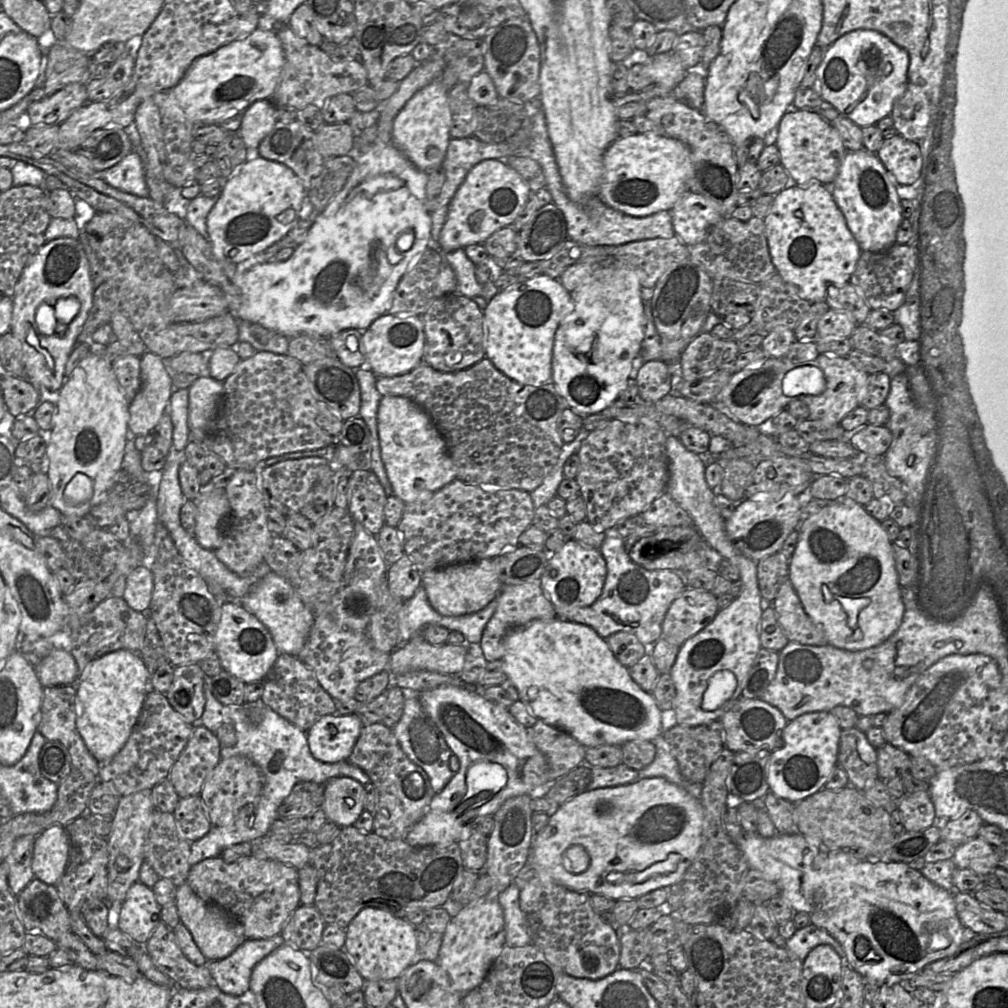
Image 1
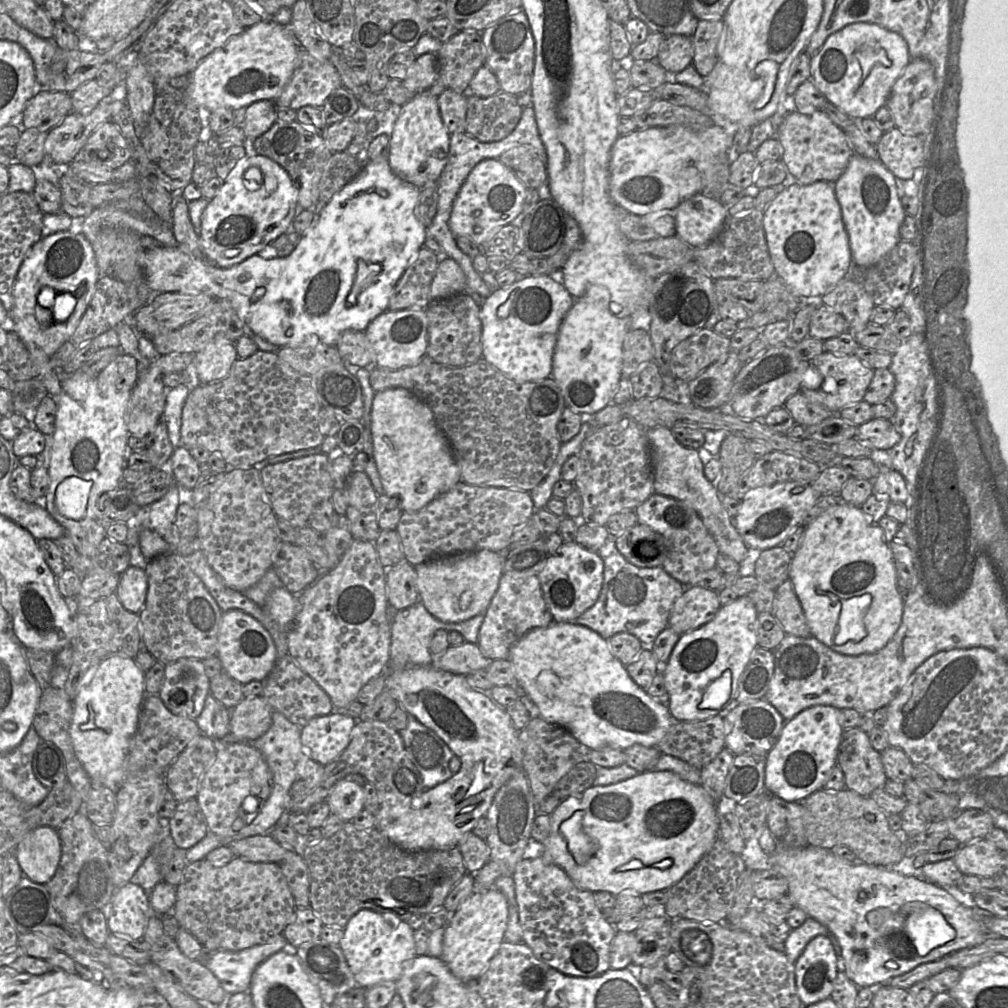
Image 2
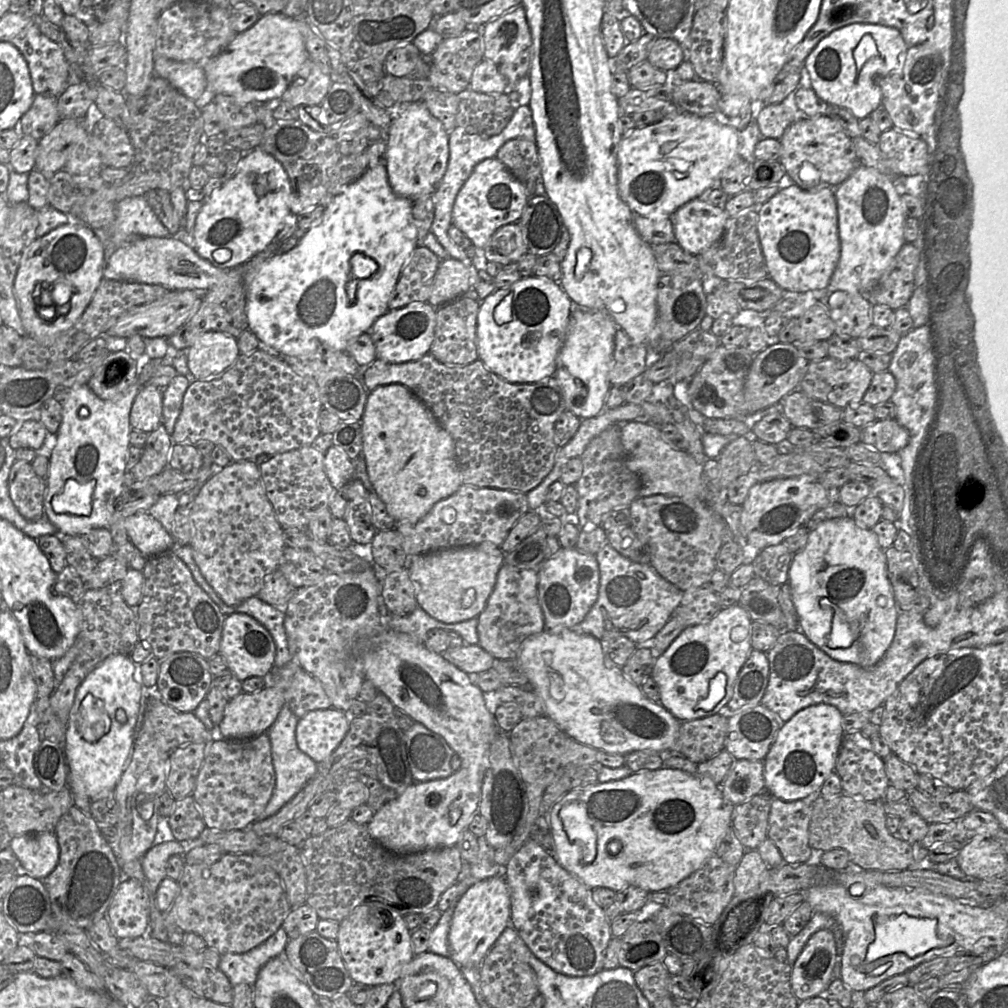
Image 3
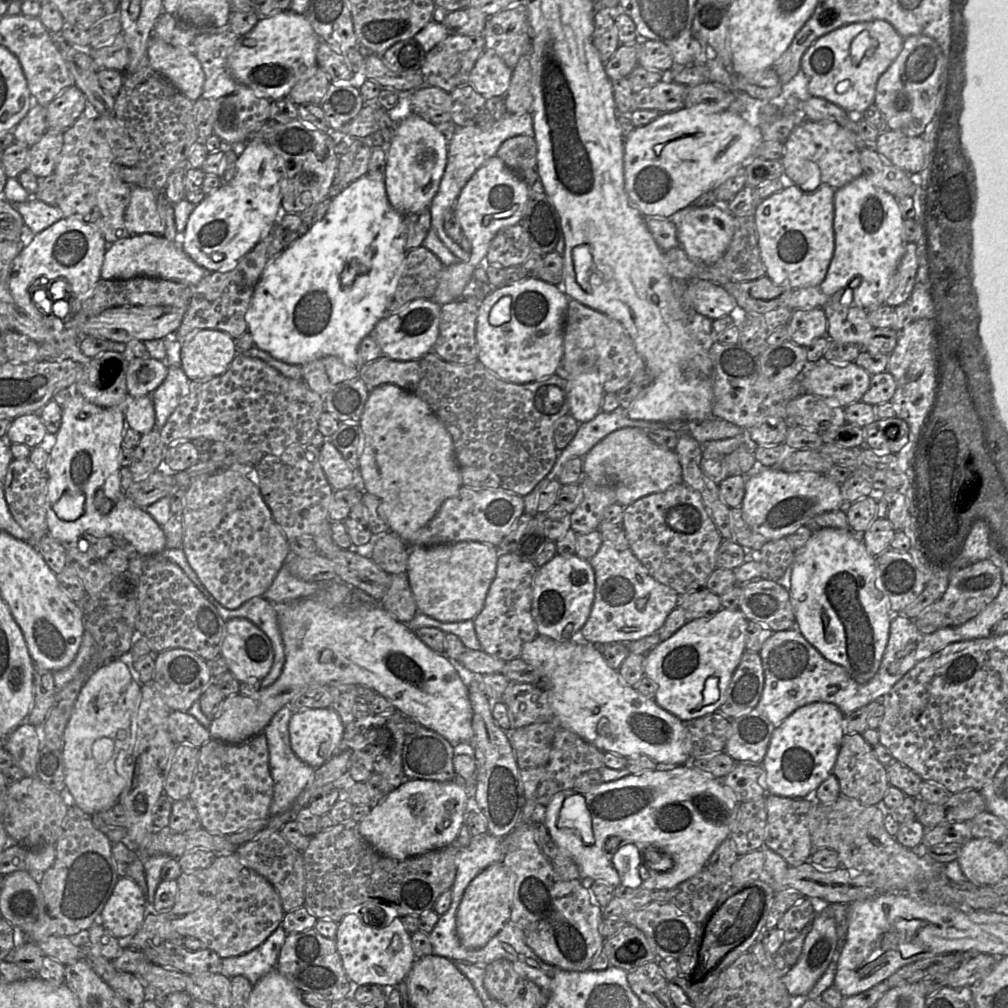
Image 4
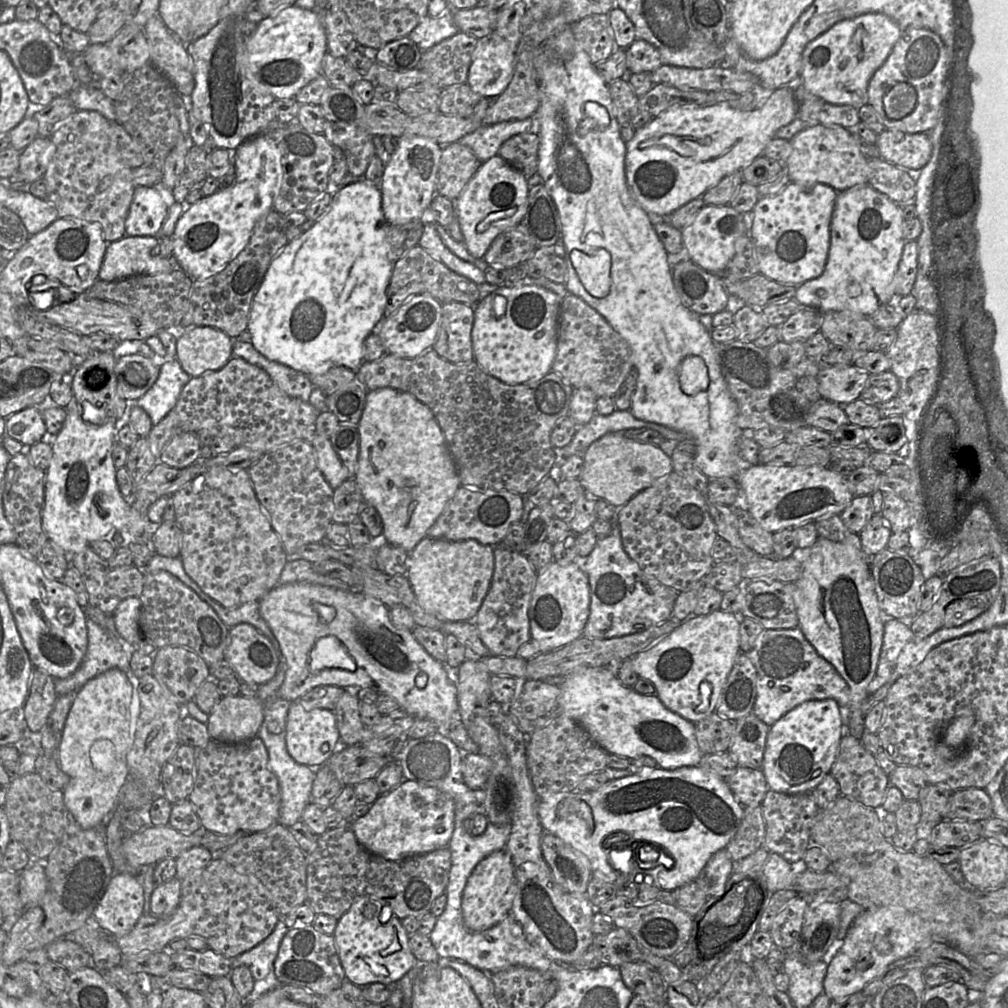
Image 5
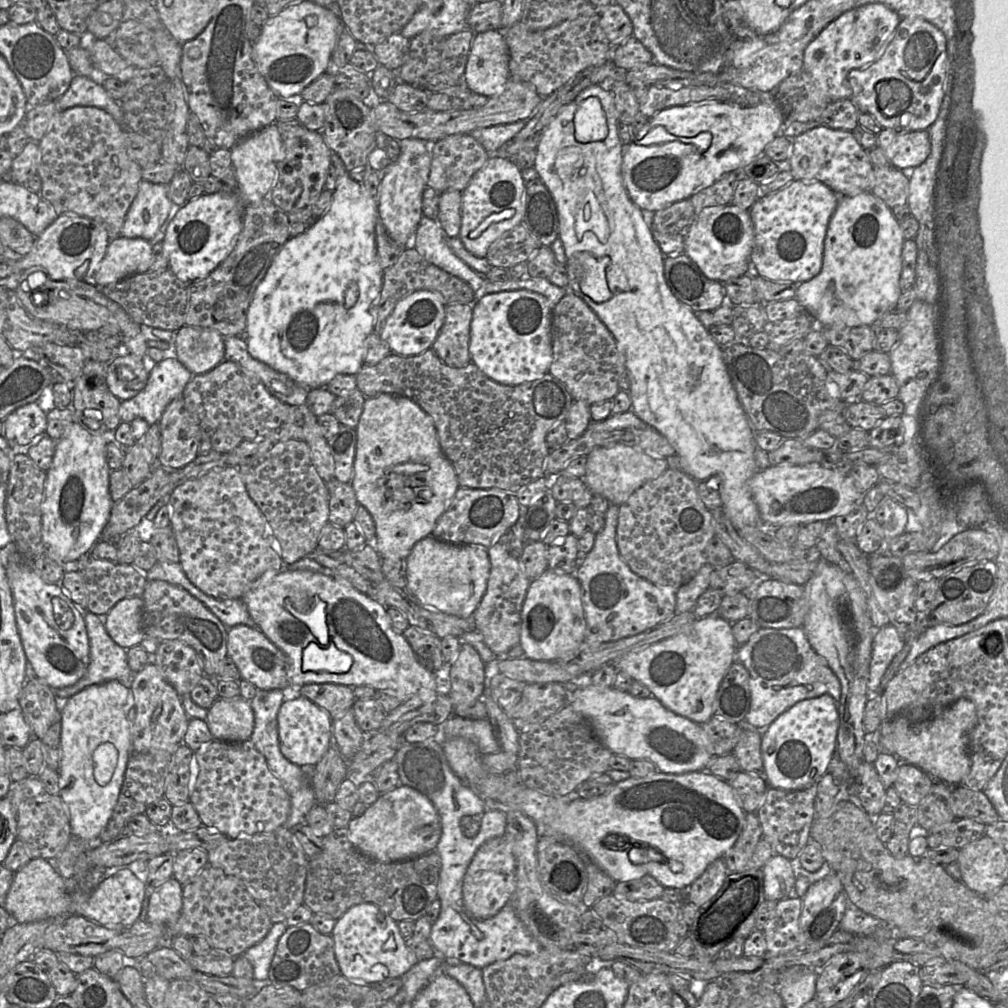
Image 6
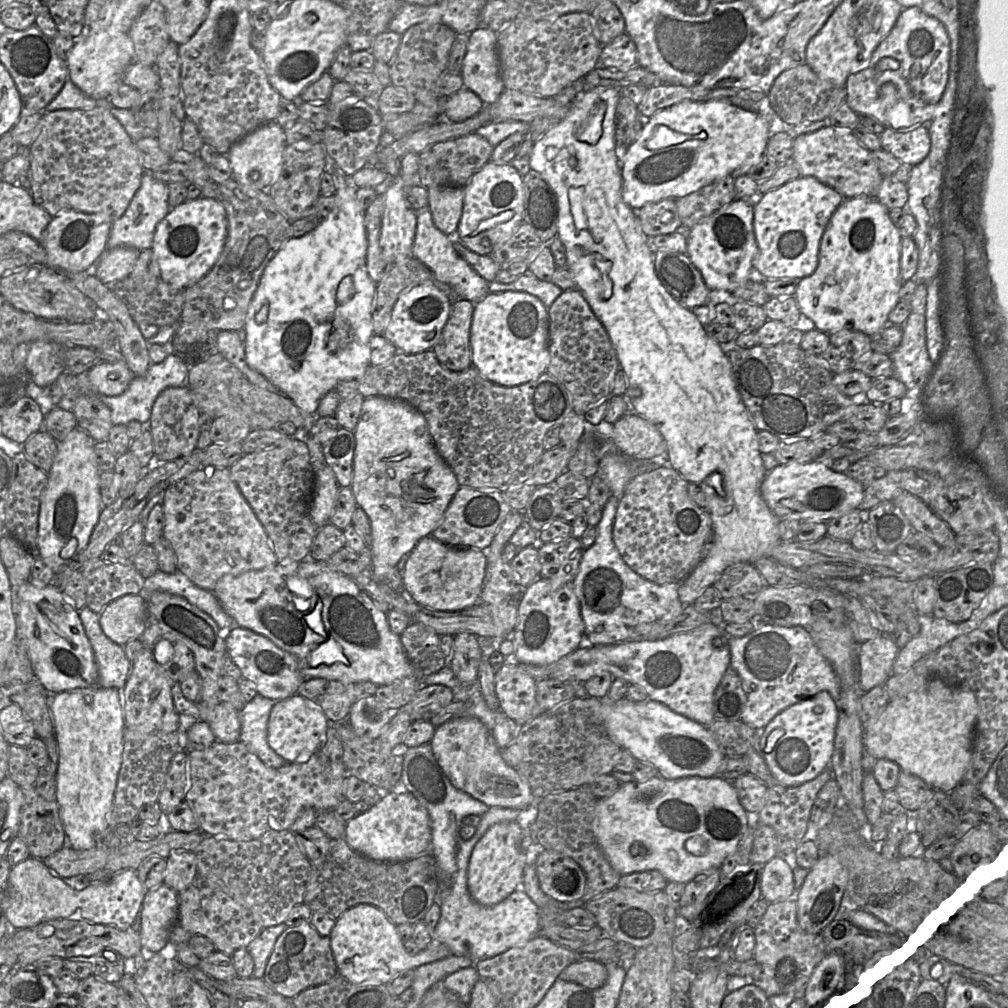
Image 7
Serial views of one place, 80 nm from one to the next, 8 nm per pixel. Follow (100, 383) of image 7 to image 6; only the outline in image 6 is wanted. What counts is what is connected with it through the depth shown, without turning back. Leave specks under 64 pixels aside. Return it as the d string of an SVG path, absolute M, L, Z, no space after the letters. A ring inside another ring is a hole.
M135 355L117 356L108 364L106 383L119 400L135 397L147 384L149 372L143 359Z

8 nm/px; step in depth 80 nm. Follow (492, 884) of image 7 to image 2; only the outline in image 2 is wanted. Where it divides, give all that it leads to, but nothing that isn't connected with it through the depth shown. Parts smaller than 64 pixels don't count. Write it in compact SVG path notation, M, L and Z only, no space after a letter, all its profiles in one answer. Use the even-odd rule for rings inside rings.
M494 887L476 889L454 913L451 913L451 921L444 933L441 959L464 983L479 979L505 941L508 920L508 903L500 891Z

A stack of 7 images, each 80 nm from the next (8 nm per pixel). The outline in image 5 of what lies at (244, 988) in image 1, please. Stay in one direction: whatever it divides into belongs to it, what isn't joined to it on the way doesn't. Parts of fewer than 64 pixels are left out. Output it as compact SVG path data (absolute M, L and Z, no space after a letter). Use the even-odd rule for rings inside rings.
M283 920L276 924L272 933L252 949L231 958L231 968L246 966L250 969L255 982L265 981L267 977L274 977L274 961L279 947L288 928Z

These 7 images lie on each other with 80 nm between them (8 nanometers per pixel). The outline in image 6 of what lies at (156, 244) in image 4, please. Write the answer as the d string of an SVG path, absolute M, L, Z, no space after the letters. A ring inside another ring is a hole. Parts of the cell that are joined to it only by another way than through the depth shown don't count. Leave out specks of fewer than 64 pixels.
M118 237L108 244L94 275L95 284L107 286L133 274L148 272L153 262L151 242L143 238Z

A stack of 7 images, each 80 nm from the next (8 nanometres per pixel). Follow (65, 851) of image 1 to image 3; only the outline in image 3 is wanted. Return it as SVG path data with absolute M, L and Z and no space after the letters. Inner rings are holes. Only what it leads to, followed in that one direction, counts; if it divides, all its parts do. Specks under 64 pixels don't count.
M55 832L15 836L10 848L17 858L16 872L40 880L46 878L59 861L59 843Z

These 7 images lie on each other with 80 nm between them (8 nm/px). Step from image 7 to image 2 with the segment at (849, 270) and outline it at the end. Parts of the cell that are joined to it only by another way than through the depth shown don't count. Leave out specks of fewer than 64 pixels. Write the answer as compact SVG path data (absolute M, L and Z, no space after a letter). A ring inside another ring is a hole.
M853 154L844 173L831 185L841 207L843 223L849 238L852 265L870 267L878 263L901 240L900 227L906 216L897 194L895 176L877 158L868 159Z

